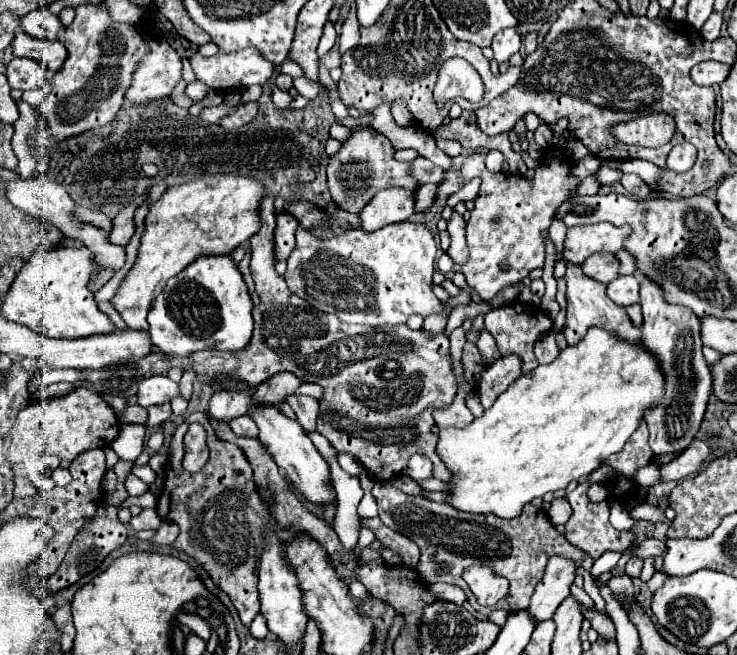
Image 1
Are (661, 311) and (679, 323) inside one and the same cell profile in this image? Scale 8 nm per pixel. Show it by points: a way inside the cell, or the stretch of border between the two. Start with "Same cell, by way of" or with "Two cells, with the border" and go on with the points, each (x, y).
Same cell, by way of (676, 319)

